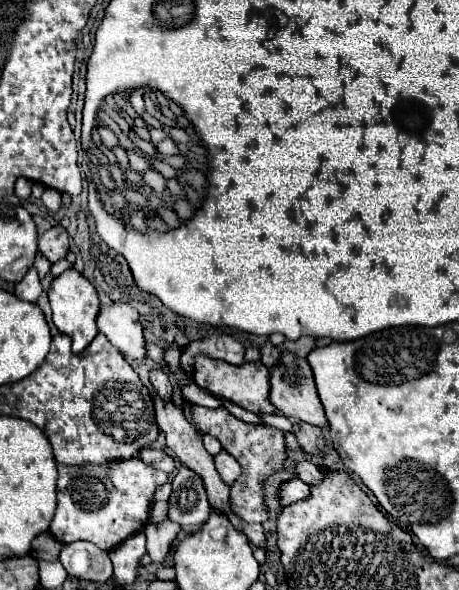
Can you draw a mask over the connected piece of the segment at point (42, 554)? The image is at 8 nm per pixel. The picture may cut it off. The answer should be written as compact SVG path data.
M41 532L31 546L31 556L35 560L57 560L59 552L61 552L61 542L55 540L49 532Z

